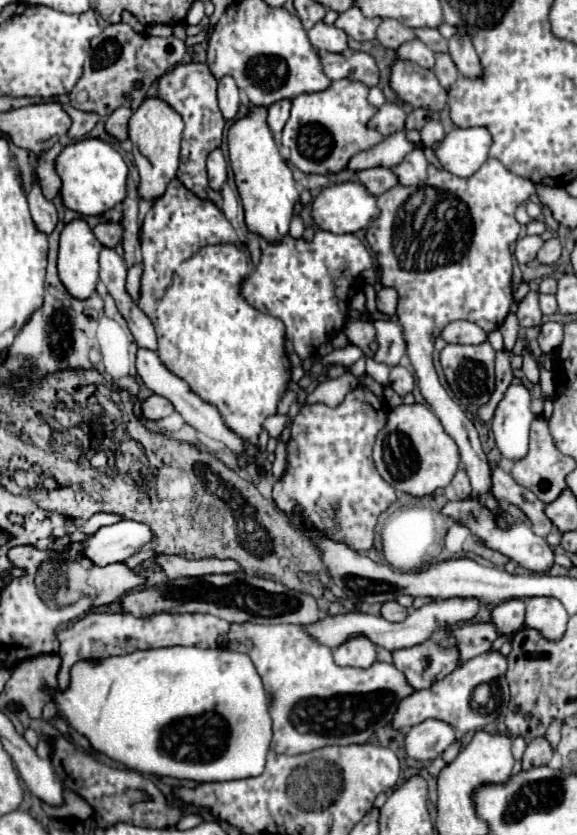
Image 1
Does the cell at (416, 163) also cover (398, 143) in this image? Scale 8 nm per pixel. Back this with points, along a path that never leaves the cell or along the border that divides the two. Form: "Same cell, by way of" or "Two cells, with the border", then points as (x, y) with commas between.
Two cells, with the border (392, 169), (400, 165), (404, 157), (407, 157), (412, 151), (416, 149), (423, 150)

